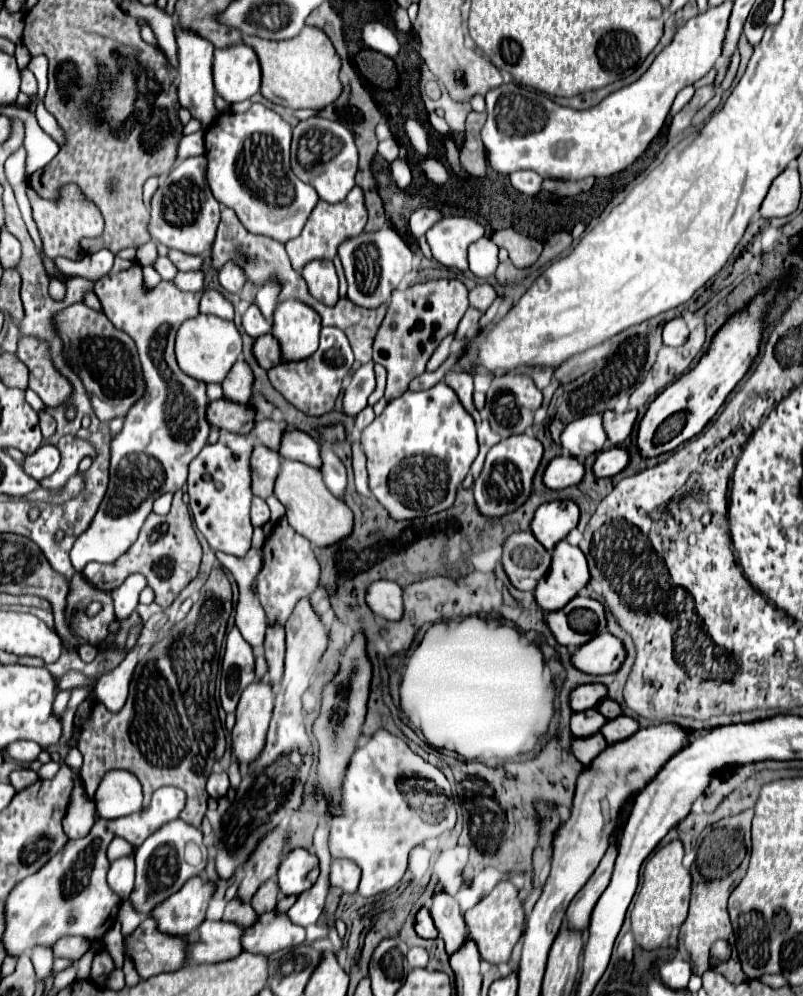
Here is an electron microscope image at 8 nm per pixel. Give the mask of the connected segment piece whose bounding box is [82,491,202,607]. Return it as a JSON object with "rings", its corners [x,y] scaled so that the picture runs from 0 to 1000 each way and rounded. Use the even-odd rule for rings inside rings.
{"rings":[[[219,493],[212,515],[209,517],[187,515],[174,531],[169,545],[147,563],[142,563],[137,567],[110,565],[102,573],[102,577],[107,581],[112,581],[112,585],[120,591],[137,595],[144,589],[149,589],[159,577],[177,575],[184,583],[184,589],[189,589],[189,593],[194,597],[192,603],[199,609],[209,609],[219,601],[219,597],[247,577],[249,559],[252,559],[252,549],[239,531],[239,521],[237,521],[234,509],[227,503],[227,493]]]}

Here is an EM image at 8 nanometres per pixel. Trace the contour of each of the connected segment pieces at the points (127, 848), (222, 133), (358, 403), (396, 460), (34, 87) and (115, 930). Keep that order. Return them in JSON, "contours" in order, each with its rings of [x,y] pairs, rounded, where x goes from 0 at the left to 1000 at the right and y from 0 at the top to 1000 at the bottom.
{"contours":[[[[142,840],[139,846],[137,846],[137,850],[134,850],[134,862],[137,862],[137,864],[144,864],[144,862],[149,862],[149,860],[162,858],[164,854],[167,854],[167,852],[164,852],[164,848],[162,848],[159,844],[154,844],[152,840]]],[[[316,103],[306,113],[291,115],[291,113],[276,113],[274,119],[269,119],[267,128],[257,132],[257,180],[259,186],[274,206],[286,208],[299,224],[316,236],[336,238],[346,244],[359,244],[361,240],[371,238],[384,216],[396,204],[396,194],[376,184],[361,168],[361,149],[364,142],[364,128],[349,119],[341,111],[331,109],[324,103]]],[[[461,362],[461,364],[451,366],[438,377],[438,385],[428,393],[428,401],[426,401],[428,417],[443,419],[456,409],[456,401],[461,399],[466,389],[468,389],[468,383],[466,383],[466,362]]],[[[548,383],[533,393],[506,393],[501,399],[486,403],[478,415],[451,433],[451,451],[458,459],[461,493],[471,505],[488,521],[518,521],[553,513],[565,505],[568,491],[578,483],[588,463],[595,457],[595,443],[588,419],[575,405],[570,405],[565,393]]],[[[37,69],[27,71],[27,93],[32,93],[35,97],[47,93],[47,83],[45,83],[45,77],[40,75]]],[[[143,925],[141,930],[128,940],[132,952],[136,954],[143,971],[147,973],[152,973],[154,968],[154,960],[151,959],[151,938],[151,928],[148,925]]]]}

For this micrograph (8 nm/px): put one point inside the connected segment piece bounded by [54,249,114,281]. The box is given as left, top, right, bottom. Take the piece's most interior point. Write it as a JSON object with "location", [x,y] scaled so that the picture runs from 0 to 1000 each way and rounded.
{"location":[116,267]}

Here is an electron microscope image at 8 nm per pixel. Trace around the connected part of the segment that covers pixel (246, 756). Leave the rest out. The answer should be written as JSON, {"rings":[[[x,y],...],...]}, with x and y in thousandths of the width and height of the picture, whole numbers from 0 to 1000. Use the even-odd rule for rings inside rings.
{"rings":[[[334,682],[314,684],[301,696],[294,712],[294,728],[289,732],[291,758],[299,768],[311,766],[326,754],[326,742],[336,726],[341,710],[341,696]]]}

